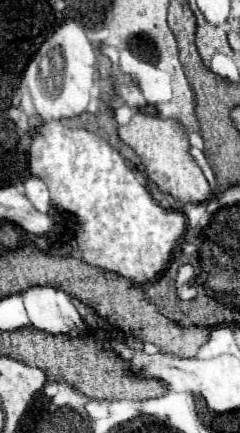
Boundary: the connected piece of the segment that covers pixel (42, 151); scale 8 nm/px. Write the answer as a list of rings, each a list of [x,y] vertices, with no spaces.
[[[57,120],[45,122],[33,136],[31,150],[29,150],[30,176],[39,176],[51,195],[54,206],[63,208],[77,218],[77,256],[85,262],[117,272],[123,278],[129,278],[137,284],[149,284],[151,280],[157,280],[163,276],[167,264],[171,262],[171,254],[179,248],[185,230],[187,230],[187,218],[183,212],[161,208],[153,196],[149,194],[145,179],[138,179],[138,168],[127,160],[123,154],[128,146],[120,139],[111,138],[111,142],[118,147],[109,146],[103,138],[99,138],[93,132],[87,132],[83,128],[65,128]]]

